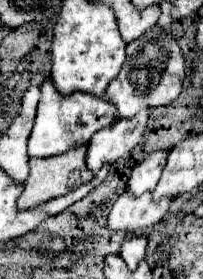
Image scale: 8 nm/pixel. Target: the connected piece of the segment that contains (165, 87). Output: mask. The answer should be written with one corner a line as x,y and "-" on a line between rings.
153,26
145,32
145,36
127,44
127,60
119,72
119,76
109,84
105,98
115,108
117,118
131,118
141,110
169,106
181,92
185,78
185,62
179,44
171,38
169,32

